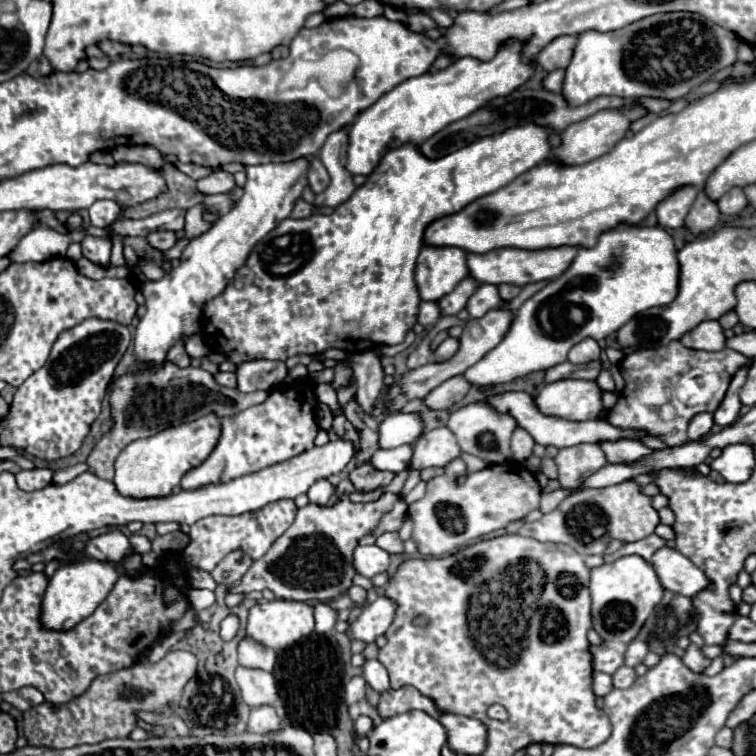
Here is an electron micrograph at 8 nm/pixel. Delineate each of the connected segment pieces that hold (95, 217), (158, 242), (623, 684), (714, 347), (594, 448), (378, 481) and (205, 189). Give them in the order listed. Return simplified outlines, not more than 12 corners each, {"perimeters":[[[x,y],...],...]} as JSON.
{"perimeters":[[[97,200],[89,208],[91,224],[109,226],[121,214],[121,206],[113,200]],[[175,232],[149,234],[151,246],[169,250],[177,242]],[[629,666],[613,674],[613,688],[629,688],[637,674]],[[703,320],[681,336],[681,344],[717,352],[725,334],[717,320]],[[599,444],[561,448],[555,456],[563,488],[577,488],[605,466]],[[365,462],[349,478],[361,492],[387,486],[393,472]],[[213,172],[197,180],[203,194],[225,194],[235,180],[229,172]]]}

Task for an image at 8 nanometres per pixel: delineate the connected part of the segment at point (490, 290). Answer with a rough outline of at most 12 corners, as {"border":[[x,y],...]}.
{"border":[[481,284],[467,300],[471,318],[501,306],[495,284]]}

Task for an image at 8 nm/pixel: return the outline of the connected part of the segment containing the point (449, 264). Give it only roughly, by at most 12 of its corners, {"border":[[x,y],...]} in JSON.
{"border":[[423,246],[421,300],[439,300],[469,276],[461,248]]}

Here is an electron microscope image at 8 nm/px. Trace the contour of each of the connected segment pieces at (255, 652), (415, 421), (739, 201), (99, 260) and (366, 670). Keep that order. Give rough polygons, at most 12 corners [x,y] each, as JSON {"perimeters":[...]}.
{"perimeters":[[[245,636],[237,646],[241,666],[273,672],[277,652]],[[419,412],[387,416],[379,448],[413,444],[425,424]],[[743,188],[723,194],[717,204],[721,214],[739,214],[747,206]],[[87,236],[83,256],[103,268],[109,266],[111,240]],[[367,660],[363,676],[379,692],[389,688],[387,668],[379,660]]]}

